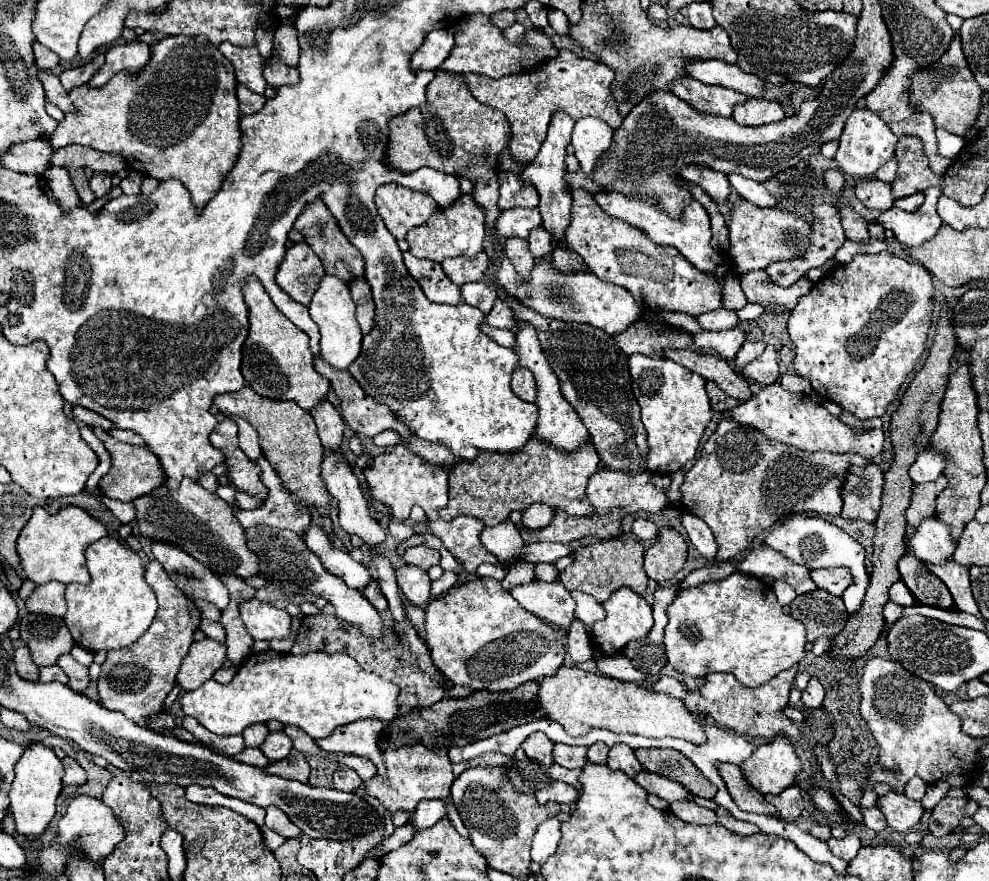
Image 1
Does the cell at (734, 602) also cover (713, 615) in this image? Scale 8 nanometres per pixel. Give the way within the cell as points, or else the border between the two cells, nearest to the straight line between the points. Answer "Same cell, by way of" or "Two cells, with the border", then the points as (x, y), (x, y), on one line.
Same cell, by way of (713, 612)

